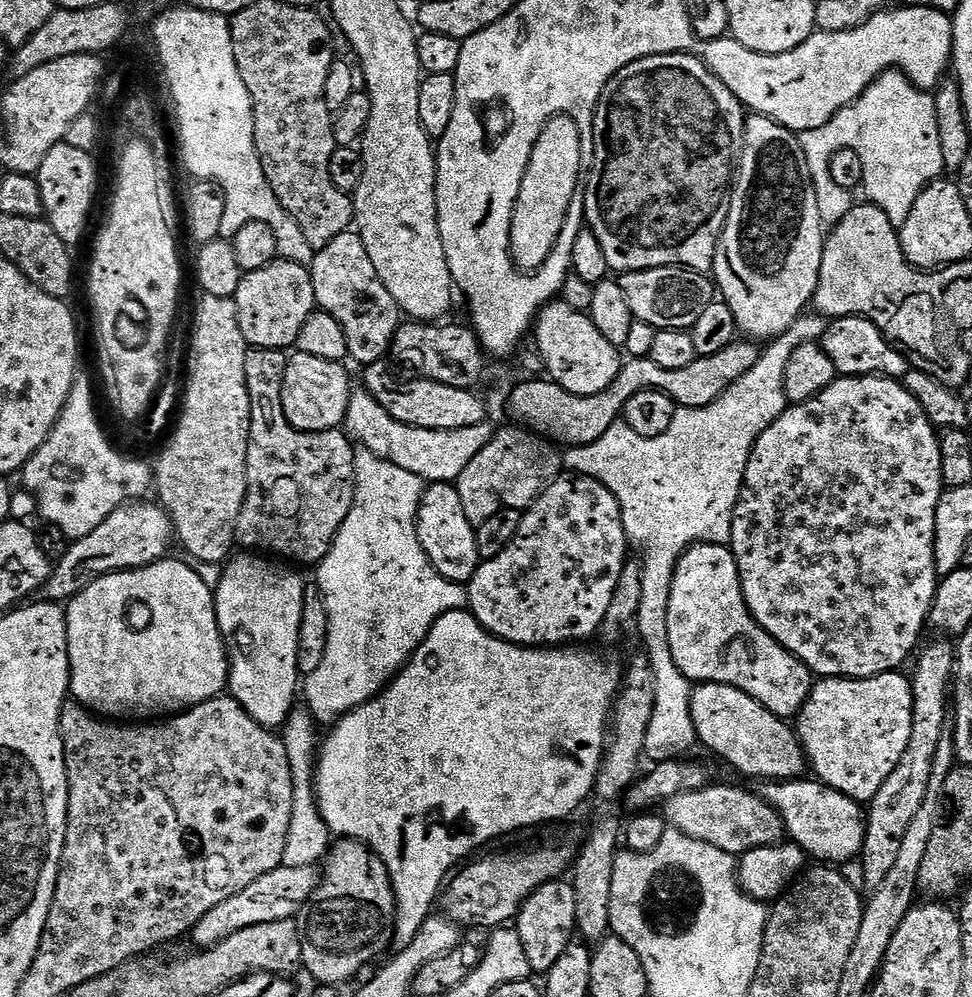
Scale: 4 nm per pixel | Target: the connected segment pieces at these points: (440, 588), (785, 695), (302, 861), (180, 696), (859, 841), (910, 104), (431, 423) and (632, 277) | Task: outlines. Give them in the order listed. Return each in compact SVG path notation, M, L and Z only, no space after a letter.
M357 451L356 493L352 499L352 509L350 514L346 514L338 534L332 540L332 549L318 565L318 571L320 571L320 581L318 581L320 598L324 601L326 614L328 615L328 641L326 642L326 654L322 654L322 662L319 663L318 670L314 670L314 674L310 674L302 684L303 699L304 696L308 699L309 709L307 708L307 711L317 721L328 720L327 722L335 722L340 717L351 712L353 708L360 707L361 704L366 703L367 700L372 699L374 696L379 696L392 677L408 663L413 652L416 651L416 647L427 638L428 631L434 626L434 622L446 615L447 612L461 611L468 603L467 587L463 584L455 584L453 580L447 580L445 576L438 574L438 570L430 562L430 558L426 558L426 554L422 550L422 542L418 542L416 515L420 509L420 499L424 496L425 487L426 481L418 474L410 474L410 470L402 470L402 466L394 466L394 462L378 458L373 452Z
M694 544L684 551L680 561L676 563L674 578L670 586L668 637L670 638L670 654L674 654L674 662L678 666L678 670L682 670L685 678L702 684L725 684L726 686L734 686L738 690L750 694L750 698L754 698L759 704L766 706L766 710L770 710L773 714L781 718L795 718L799 716L802 706L806 702L806 698L812 693L814 683L813 672L797 656L786 651L773 636L766 634L766 630L762 630L760 623L750 614L750 610L746 606L744 595L742 594L736 559L734 558L731 547L727 544Z
M303 715L289 716L282 728L282 739L286 746L294 782L294 810L290 814L290 830L286 834L286 850L284 851L283 867L286 868L319 865L327 857L334 840L322 818L320 802L316 798L314 773L318 767L318 736L316 740L315 728L317 725L311 715Z
M172 559L98 576L67 601L70 692L76 695L77 705L108 718L128 718L139 708L158 711L171 696L184 704L180 706L195 706L225 691L230 656L216 621L213 585L207 584L191 563Z
M815 778L804 779L765 783L762 797L780 815L791 843L798 845L811 859L813 856L816 859L813 861L828 866L841 866L848 861L855 861L864 851L866 812L861 801L852 800Z
M889 70L876 79L853 104L848 104L833 116L826 126L818 130L799 133L800 149L804 151L804 162L811 169L814 194L818 198L818 214L821 221L835 222L846 218L854 206L853 193L840 188L830 178L828 163L840 149L852 149L866 162L876 160L876 166L884 170L884 200L882 207L886 218L899 229L910 218L918 194L930 181L945 171L942 162L942 142L938 142L938 114L934 110L934 95L920 88L905 72Z
M387 359L367 365L363 372L363 391L370 393L378 402L378 406L382 406L386 414L390 414L390 418L406 426L426 430L458 430L462 426L478 426L485 423L484 404L476 397L475 391L446 386L442 382L433 380L401 378L390 367Z
M673 266L670 268L648 268L642 272L625 272L619 277L622 294L626 294L626 302L630 302L633 317L641 324L648 324L654 329L682 328L690 330L694 322L698 322L702 310L714 300L714 284L703 272L694 272L691 268Z

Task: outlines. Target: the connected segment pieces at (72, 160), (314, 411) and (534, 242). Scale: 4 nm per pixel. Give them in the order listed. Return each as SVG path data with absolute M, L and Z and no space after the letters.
M61 142L52 147L50 154L46 154L38 173L44 216L58 238L70 246L76 246L83 238L88 215L92 212L92 199L96 196L96 164L92 158L92 152L83 152Z
M299 350L289 355L282 382L282 410L290 426L294 426L299 432L330 432L344 424L344 415L348 413L348 399L354 391L354 385L348 381L348 372L344 367L343 363L326 358L314 358L314 354L306 354Z
M557 114L544 124L536 139L534 150L531 151L530 162L527 164L526 174L520 183L519 196L514 206L512 225L510 226L509 249L512 261L521 270L535 270L546 262L552 253L552 248L558 242L558 234L562 234L562 226L566 222L566 214L570 210L570 202L578 191L578 178L582 176L582 136L577 124L566 114Z

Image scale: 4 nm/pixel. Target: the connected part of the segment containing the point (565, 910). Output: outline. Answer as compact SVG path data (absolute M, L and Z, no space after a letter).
M563 879L551 880L542 886L520 907L518 913L518 935L524 947L524 958L529 969L540 974L547 974L562 958L570 941L573 939L576 927L576 899L571 883Z

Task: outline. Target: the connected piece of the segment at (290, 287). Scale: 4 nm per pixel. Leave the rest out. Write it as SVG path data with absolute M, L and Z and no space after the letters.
M283 258L243 276L234 299L242 334L248 345L254 348L291 349L306 318L310 318L316 308L311 271L303 264Z

